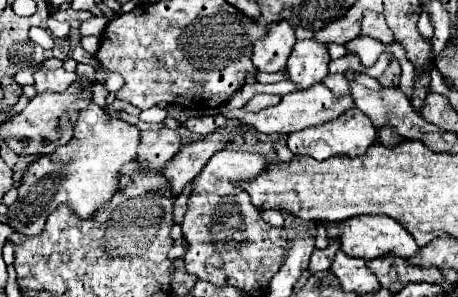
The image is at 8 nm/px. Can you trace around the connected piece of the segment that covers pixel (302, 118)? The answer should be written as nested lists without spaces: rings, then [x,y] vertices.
[[[316,83],[314,87],[306,89],[306,91],[294,91],[282,97],[282,101],[276,107],[266,107],[262,111],[254,113],[246,113],[243,109],[229,110],[225,105],[221,105],[218,109],[220,113],[228,119],[240,119],[242,123],[250,125],[252,129],[258,129],[258,133],[266,133],[266,135],[280,135],[280,133],[294,133],[294,131],[302,131],[306,127],[312,125],[322,125],[326,121],[338,119],[346,109],[354,107],[354,101],[350,95],[346,97],[334,97],[334,93],[330,93],[328,87],[324,87],[322,83]]]

